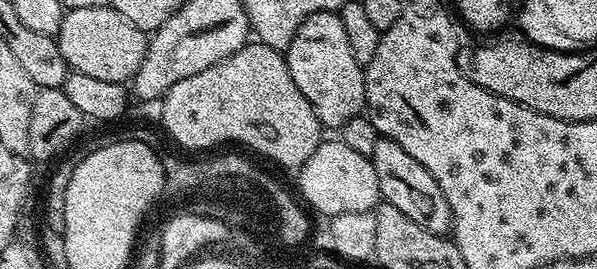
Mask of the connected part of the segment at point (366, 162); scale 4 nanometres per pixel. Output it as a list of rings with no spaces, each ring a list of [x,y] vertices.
[[[327,138],[319,143],[316,153],[297,172],[301,198],[310,202],[320,214],[333,217],[340,213],[364,213],[374,211],[380,202],[376,169],[372,169],[370,156],[348,149],[341,138]]]

